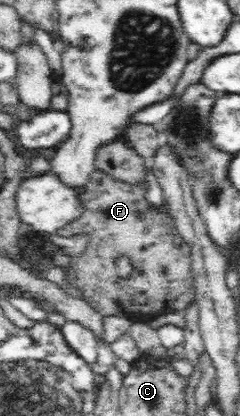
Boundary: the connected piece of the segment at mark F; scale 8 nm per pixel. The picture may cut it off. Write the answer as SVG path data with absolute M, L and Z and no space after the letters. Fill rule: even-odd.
M97 168L94 170L84 188L77 192L78 215L56 232L57 236L61 238L87 238L89 240L88 244L76 256L71 256L68 268L64 273L66 273L68 284L72 288L80 290L80 298L83 298L90 305L90 308L94 309L94 312L102 316L114 315L126 317L132 323L146 323L161 314L170 314L170 312L183 314L187 321L187 327L184 328L185 338L182 342L185 348L183 358L189 360L193 368L196 368L199 366L200 356L205 350L198 327L196 327L198 309L195 305L193 277L191 276L191 247L182 237L181 232L178 231L177 220L172 215L168 199L164 199L162 208L156 208L144 197L146 187L147 185L142 179L128 183ZM120 251L128 256L138 254L136 260L130 258L134 270L130 273L128 284L116 272L116 265L113 261L116 256L110 256L112 260L106 258L108 266L96 264L100 258L98 254L119 254Z

